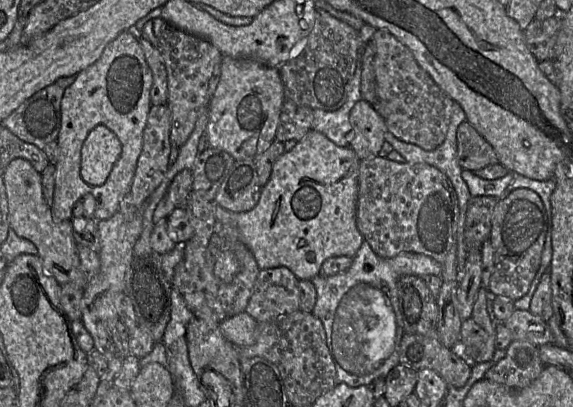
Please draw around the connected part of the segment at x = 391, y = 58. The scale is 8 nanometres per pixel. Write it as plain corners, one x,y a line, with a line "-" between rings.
376,30
371,42
377,92
375,110
398,139
427,151
436,149
446,137
454,101
419,66
409,48
390,32

